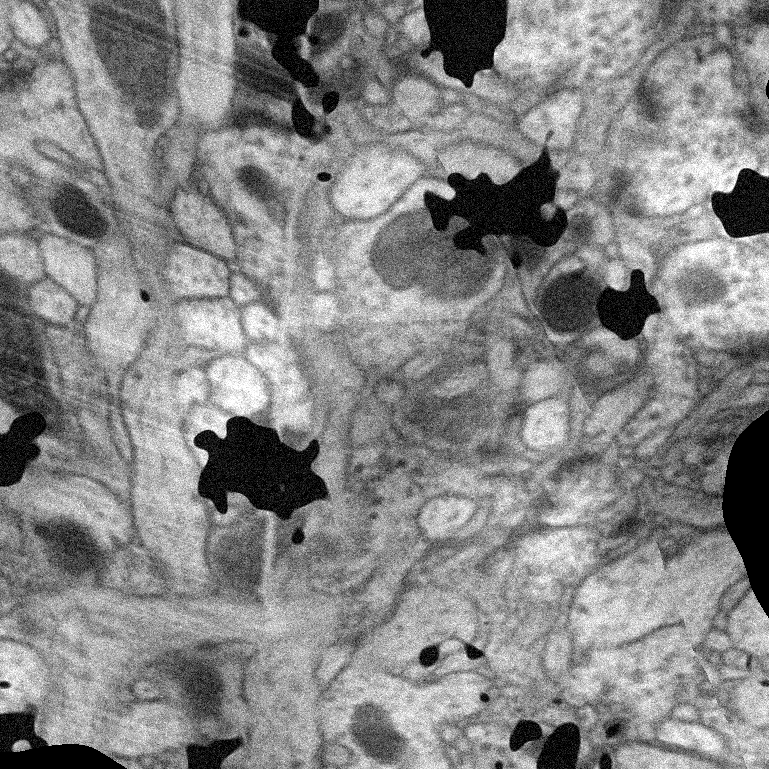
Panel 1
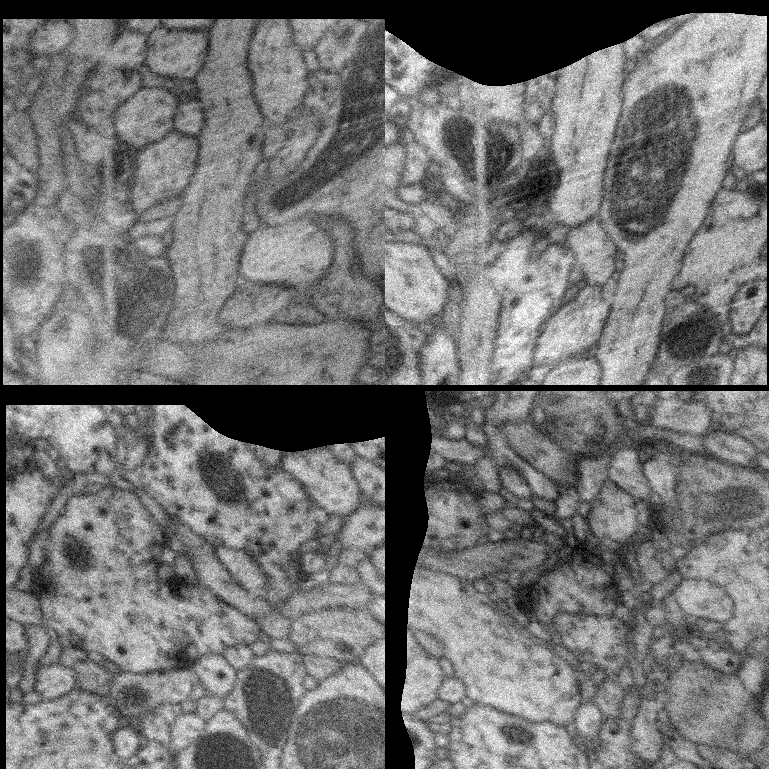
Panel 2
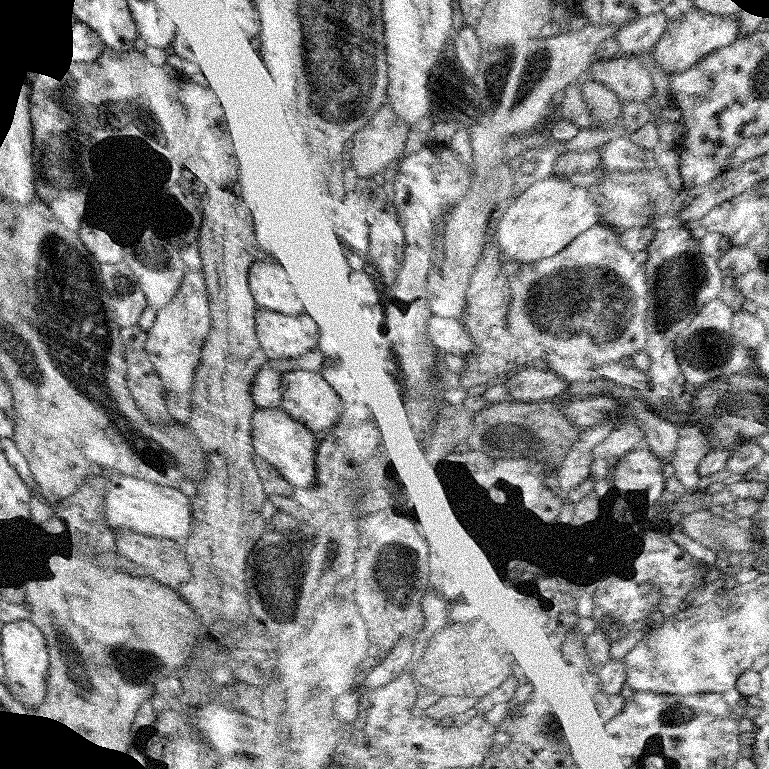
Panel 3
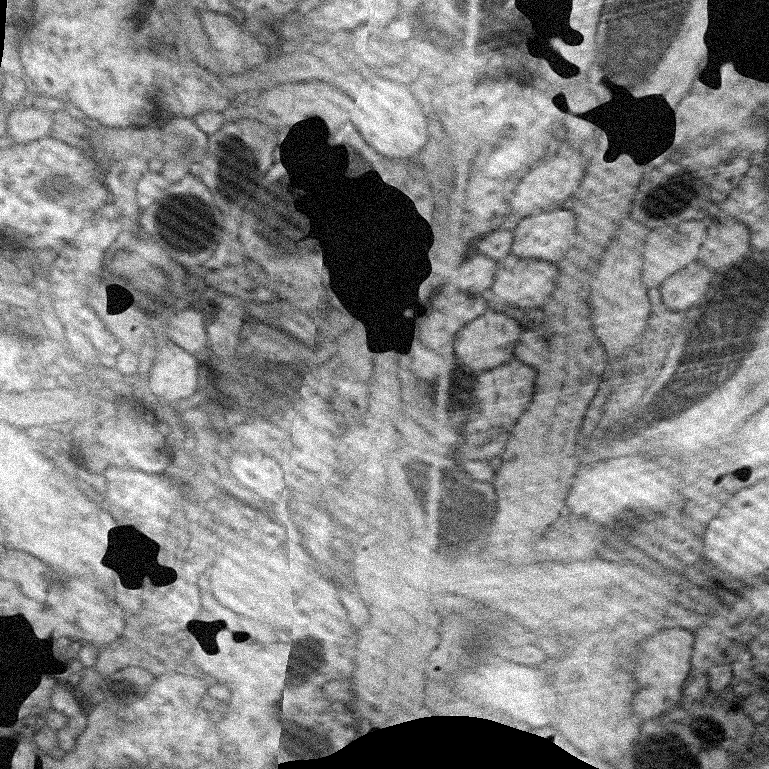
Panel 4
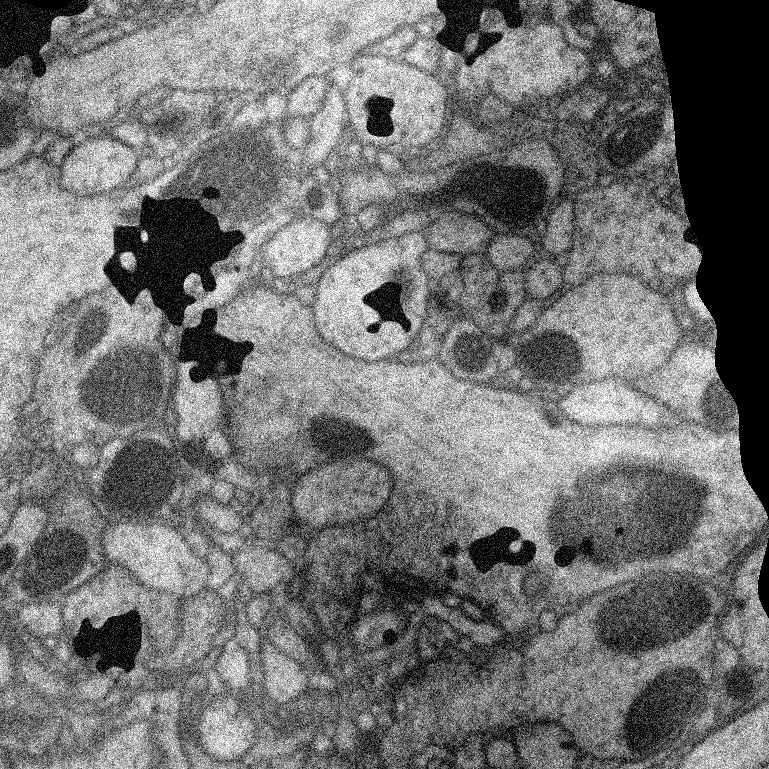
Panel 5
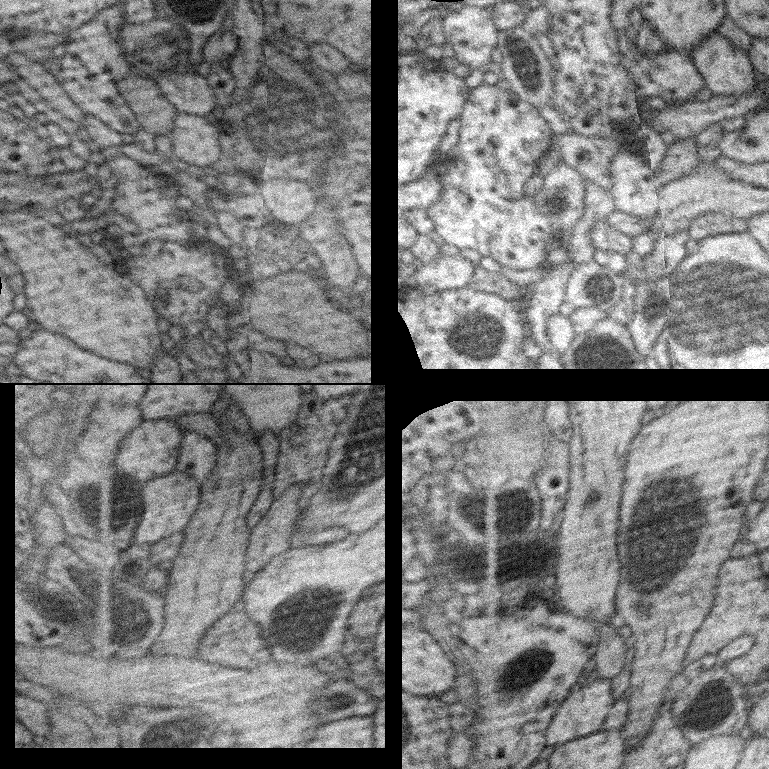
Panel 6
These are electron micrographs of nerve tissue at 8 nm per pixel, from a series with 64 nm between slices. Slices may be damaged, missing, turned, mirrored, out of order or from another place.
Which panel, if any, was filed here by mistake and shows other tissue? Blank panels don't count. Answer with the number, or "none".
5

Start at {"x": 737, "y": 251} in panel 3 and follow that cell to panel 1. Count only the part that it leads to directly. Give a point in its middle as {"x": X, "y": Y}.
{"x": 589, "y": 223}

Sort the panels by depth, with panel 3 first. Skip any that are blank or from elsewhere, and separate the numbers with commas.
3, 2, 4, 1, 6

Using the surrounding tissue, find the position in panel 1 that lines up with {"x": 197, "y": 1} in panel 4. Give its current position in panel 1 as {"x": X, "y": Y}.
{"x": 593, "y": 81}

